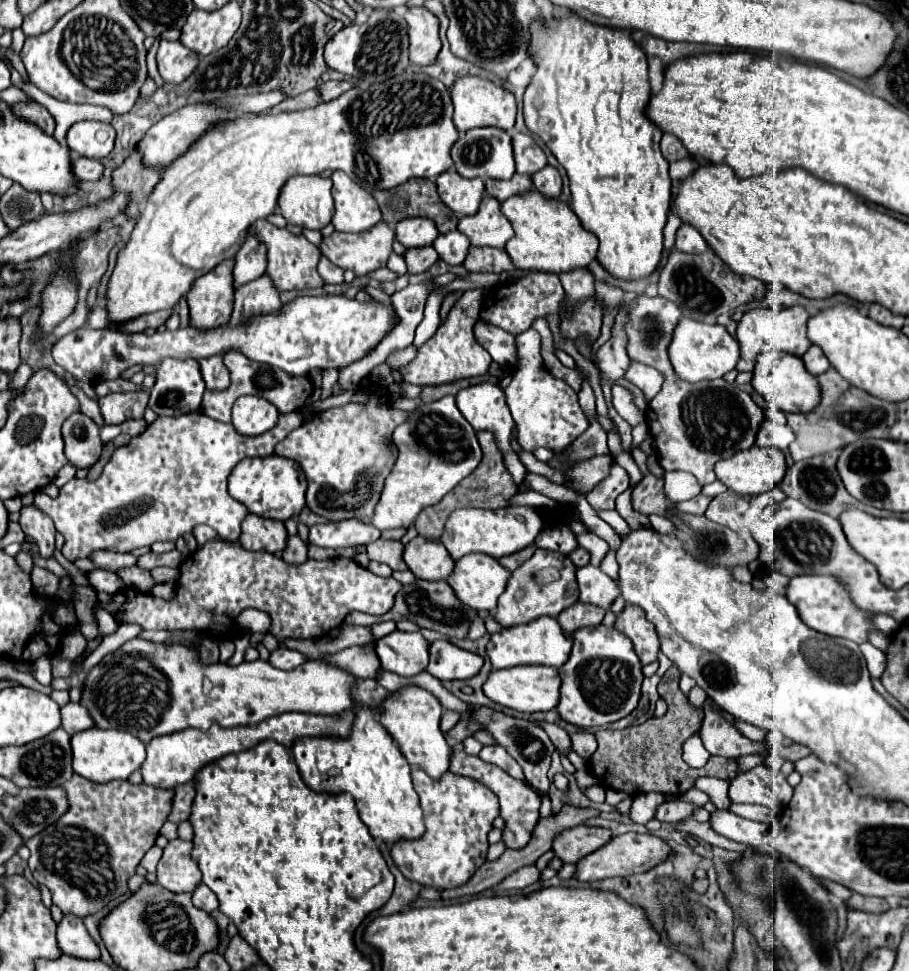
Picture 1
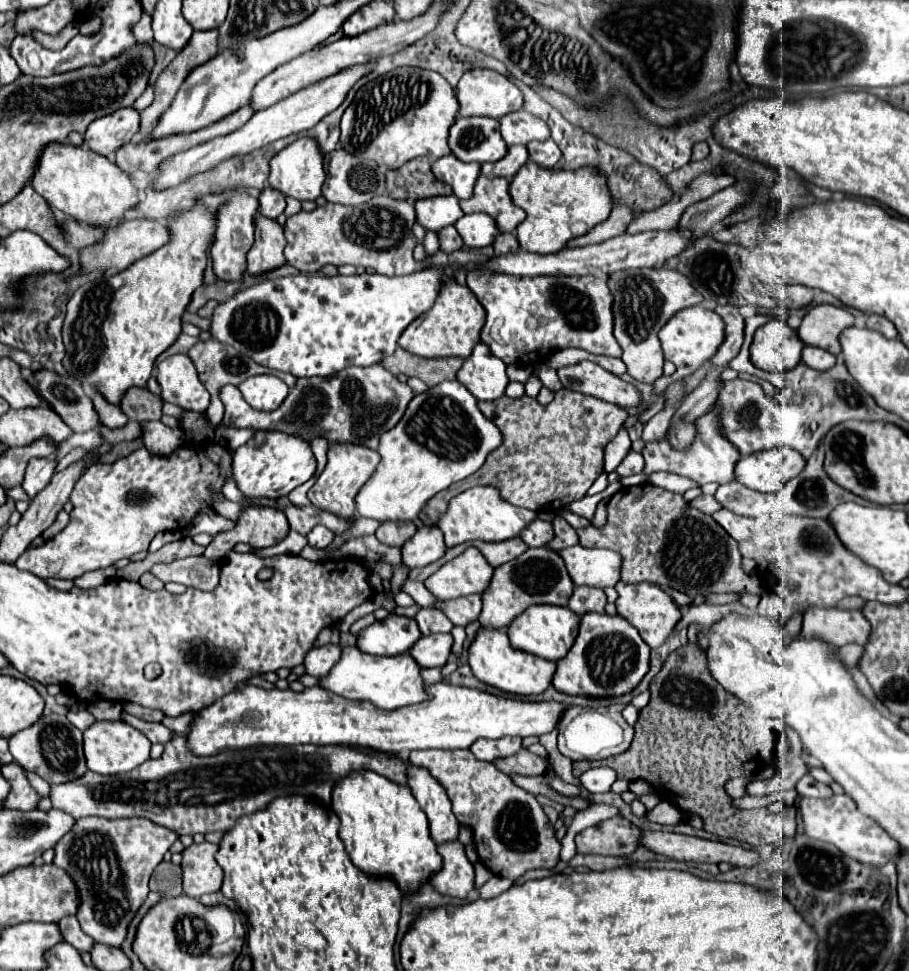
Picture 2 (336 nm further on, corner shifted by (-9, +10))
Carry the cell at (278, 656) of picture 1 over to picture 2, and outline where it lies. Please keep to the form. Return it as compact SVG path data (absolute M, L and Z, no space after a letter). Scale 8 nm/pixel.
M327 644L321 648L313 648L307 656L305 656L305 668L307 674L323 678L331 672L333 664L337 664L337 658L341 658L341 648L335 644Z

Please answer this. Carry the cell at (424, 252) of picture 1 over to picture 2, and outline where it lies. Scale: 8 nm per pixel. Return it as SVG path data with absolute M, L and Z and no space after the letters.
M447 226L447 228L439 230L437 234L439 234L441 250L447 252L447 254L449 252L455 252L455 250L459 250L463 246L463 240L461 240L461 236L459 236L459 232L457 232L455 226Z

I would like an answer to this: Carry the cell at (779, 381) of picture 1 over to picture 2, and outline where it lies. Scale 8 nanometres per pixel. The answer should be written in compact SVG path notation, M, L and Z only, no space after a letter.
M769 320L759 326L751 344L751 362L767 372L787 372L801 362L805 344L783 320Z

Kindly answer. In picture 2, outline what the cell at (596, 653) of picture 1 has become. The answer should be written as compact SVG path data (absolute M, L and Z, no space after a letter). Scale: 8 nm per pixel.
M585 614L579 622L579 634L573 644L573 648L567 652L567 656L557 662L557 670L553 674L553 686L559 692L573 694L573 696L591 696L591 698L611 698L631 692L641 678L649 672L649 646L641 640L639 632L619 614Z

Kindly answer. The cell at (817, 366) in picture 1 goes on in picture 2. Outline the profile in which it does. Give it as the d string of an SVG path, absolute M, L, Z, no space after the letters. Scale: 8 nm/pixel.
M805 346L803 348L803 362L815 370L829 370L831 366L835 366L837 358L827 350L821 350L815 346Z

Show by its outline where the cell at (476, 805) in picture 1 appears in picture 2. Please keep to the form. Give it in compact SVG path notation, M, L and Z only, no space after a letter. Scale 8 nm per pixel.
M461 842L439 844L439 854L443 856L443 868L431 878L431 886L439 894L465 900L475 888L473 866L465 856L465 846Z

